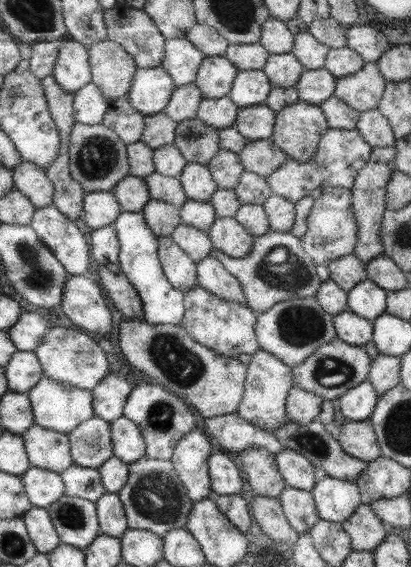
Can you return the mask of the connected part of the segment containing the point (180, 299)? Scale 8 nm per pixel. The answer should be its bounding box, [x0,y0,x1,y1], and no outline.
[114,211,186,325]

